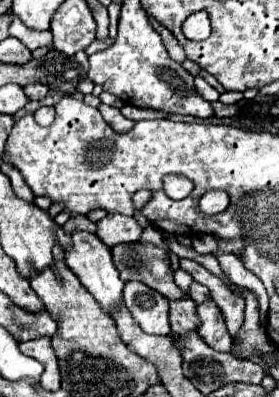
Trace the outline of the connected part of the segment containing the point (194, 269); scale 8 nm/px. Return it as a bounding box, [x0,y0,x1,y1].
[179,259,245,337]

